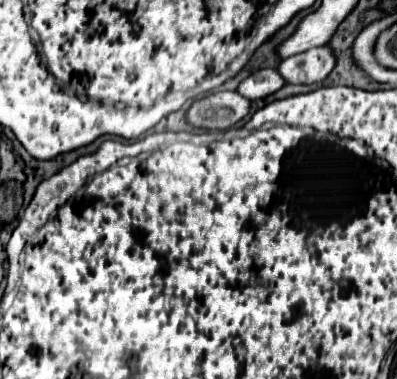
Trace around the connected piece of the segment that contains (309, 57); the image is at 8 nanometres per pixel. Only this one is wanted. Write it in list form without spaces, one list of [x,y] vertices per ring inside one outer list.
[[[330,46],[310,48],[280,62],[278,72],[288,84],[314,84],[322,82],[336,66],[336,56]]]

